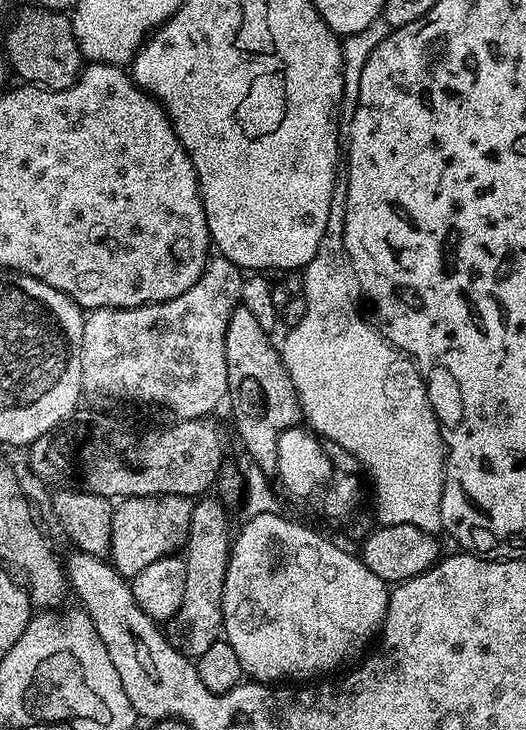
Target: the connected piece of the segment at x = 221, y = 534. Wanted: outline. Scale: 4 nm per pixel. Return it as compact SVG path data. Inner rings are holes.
M205 494L193 503L190 514L190 530L186 551L183 553L186 566L186 594L182 594L182 606L166 622L166 635L168 641L182 655L195 658L206 654L209 646L221 639L224 631L224 615L222 614L222 590L226 582L226 570L228 569L228 553L232 551L233 537L228 536L228 520L224 517L225 509L215 495Z

